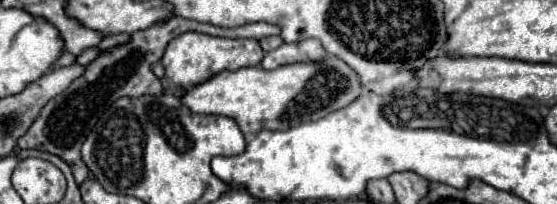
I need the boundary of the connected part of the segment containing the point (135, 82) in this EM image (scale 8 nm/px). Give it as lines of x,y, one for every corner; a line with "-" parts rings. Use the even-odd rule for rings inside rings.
174,16
168,22
158,22
158,24
150,26
148,30
132,34
130,42
126,42
122,46
116,46
116,48
110,48
110,50
104,50
86,68
84,76
74,80
64,94
52,98
42,108
38,120
32,124
28,134
18,140
18,146
20,148
46,150
46,152
52,152
52,154
60,156
62,160
66,160
70,164
70,168
74,172
74,178
76,178
76,184
82,184
88,178
88,168
80,158
80,146
86,140
92,126
96,124
98,116
102,114
102,106
110,106
120,96
142,96
142,94
158,96
162,92
162,86
160,86
160,80
152,74
150,66
152,66
152,62
158,62
162,58
170,40
174,40
178,34
184,34
184,32
190,32
190,30
210,34
210,36
256,38
256,40
260,40
264,36
272,36
272,34
280,34
278,26
262,24
262,22
254,22
254,24
246,24
246,26
238,26
238,28
220,28
220,26
202,24
202,22
196,22
196,20
186,20
186,18
180,18
180,16

